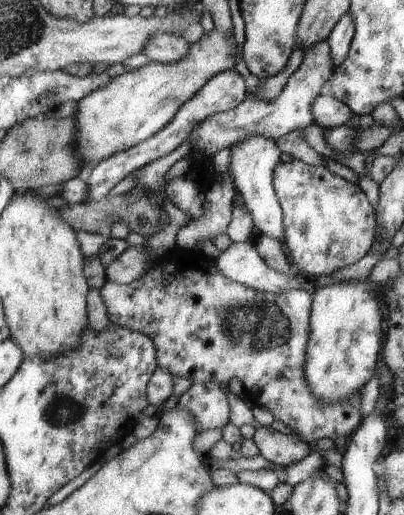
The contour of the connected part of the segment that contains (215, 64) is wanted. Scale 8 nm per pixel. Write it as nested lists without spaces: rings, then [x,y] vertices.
[[[214,28],[211,32],[205,32],[199,42],[190,44],[188,54],[179,61],[171,63],[150,61],[143,67],[129,70],[121,76],[111,78],[105,87],[100,87],[94,93],[84,97],[82,101],[78,102],[78,110],[75,112],[75,118],[78,120],[76,155],[80,158],[82,174],[85,175],[91,168],[110,158],[115,152],[131,149],[139,142],[162,130],[173,119],[176,111],[187,100],[195,96],[213,76],[221,72],[234,70],[241,52],[236,44],[233,32],[224,33]]]

